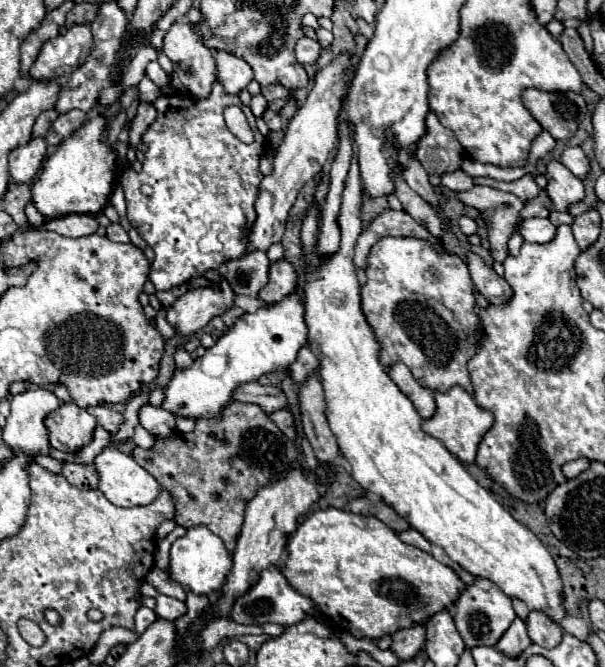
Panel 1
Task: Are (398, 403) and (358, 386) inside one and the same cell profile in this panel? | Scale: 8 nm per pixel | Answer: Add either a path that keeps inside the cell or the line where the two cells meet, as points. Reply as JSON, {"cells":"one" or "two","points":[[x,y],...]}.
{"cells":"one","points":[[378,396]]}

